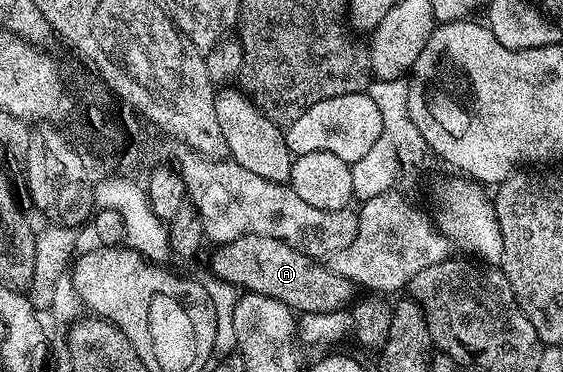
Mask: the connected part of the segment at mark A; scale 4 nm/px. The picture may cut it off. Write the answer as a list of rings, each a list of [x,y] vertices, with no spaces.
[[[239,236],[234,242],[220,243],[214,250],[217,251],[213,254],[213,274],[218,279],[251,294],[271,296],[271,300],[279,300],[294,312],[335,312],[354,301],[355,287],[351,280],[332,274],[328,265],[309,258],[283,240],[275,240],[275,236]]]

